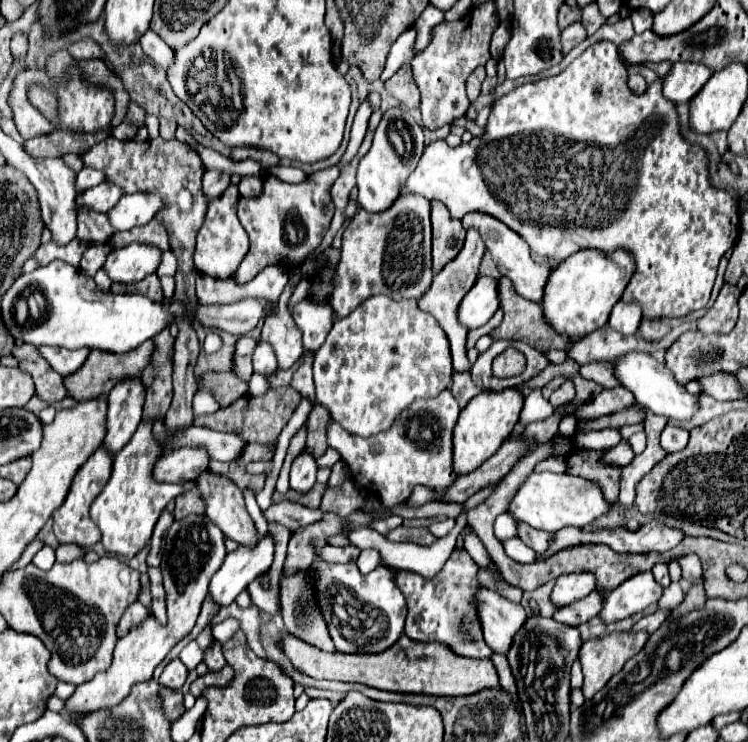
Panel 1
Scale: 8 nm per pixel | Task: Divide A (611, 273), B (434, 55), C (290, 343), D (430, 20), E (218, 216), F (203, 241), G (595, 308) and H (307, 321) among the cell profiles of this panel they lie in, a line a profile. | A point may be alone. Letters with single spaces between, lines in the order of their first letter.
A G
B
C
D
E F
H

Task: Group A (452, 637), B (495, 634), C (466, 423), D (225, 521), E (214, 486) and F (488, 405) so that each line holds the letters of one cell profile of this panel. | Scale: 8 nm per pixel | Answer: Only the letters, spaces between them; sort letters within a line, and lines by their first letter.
A
B
C F
D E

